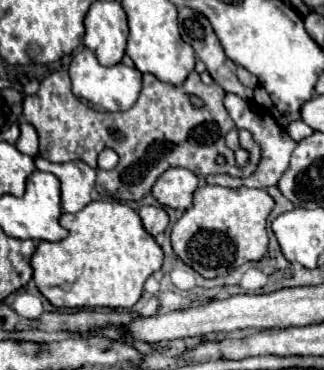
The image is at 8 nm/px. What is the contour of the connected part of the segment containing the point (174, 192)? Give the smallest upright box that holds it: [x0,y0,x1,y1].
[152,167,200,211]

